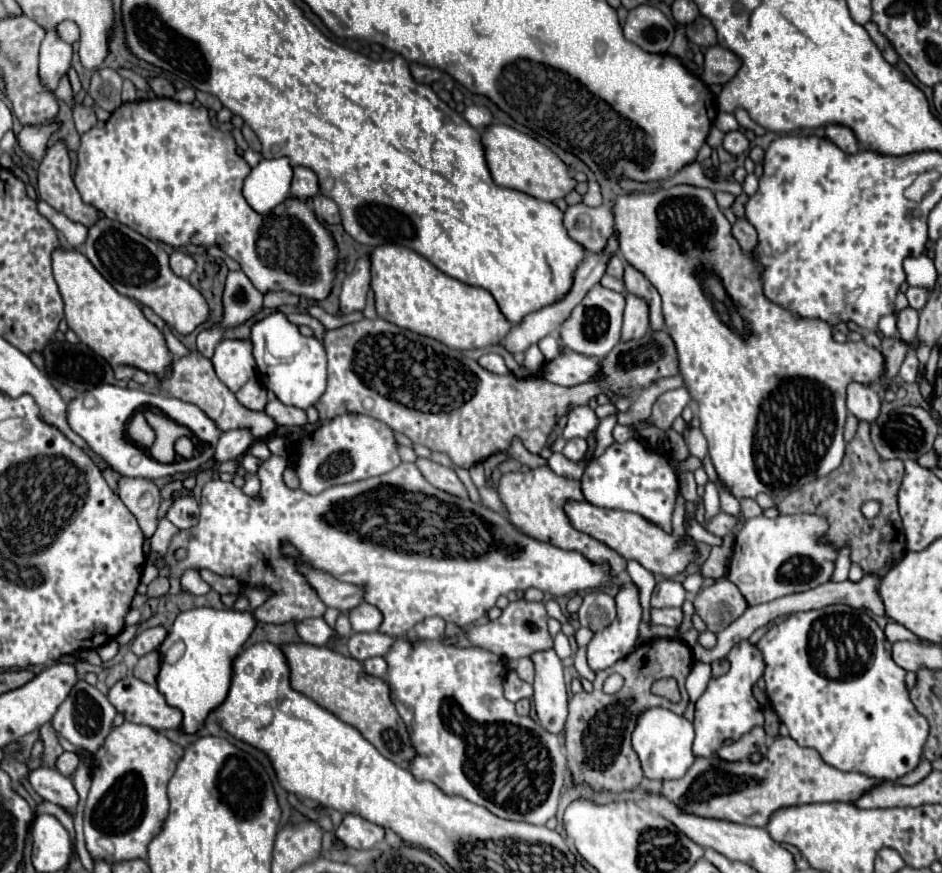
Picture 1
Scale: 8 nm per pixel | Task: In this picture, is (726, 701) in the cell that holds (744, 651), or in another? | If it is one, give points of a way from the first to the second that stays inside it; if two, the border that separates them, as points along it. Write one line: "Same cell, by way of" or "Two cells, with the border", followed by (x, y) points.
Same cell, by way of (733, 676)

